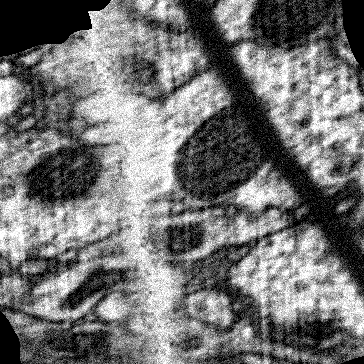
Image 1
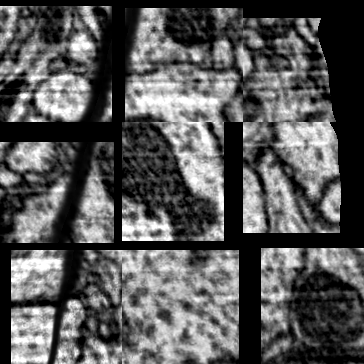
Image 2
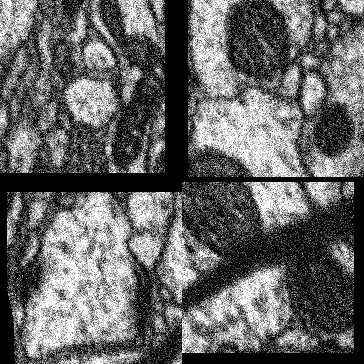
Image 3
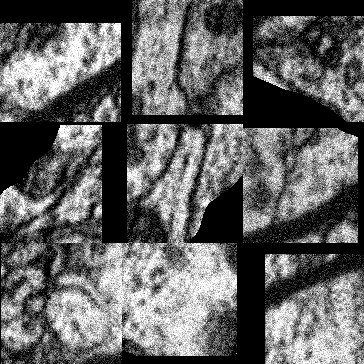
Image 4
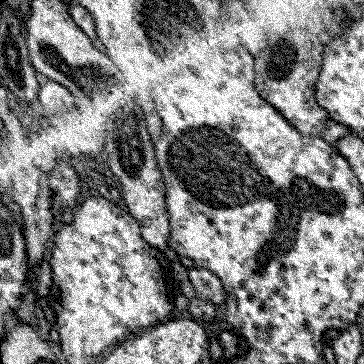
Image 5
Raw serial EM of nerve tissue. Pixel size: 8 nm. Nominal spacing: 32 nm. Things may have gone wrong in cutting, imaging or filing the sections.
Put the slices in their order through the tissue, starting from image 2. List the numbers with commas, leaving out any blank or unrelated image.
2, 1, 4, 5, 3

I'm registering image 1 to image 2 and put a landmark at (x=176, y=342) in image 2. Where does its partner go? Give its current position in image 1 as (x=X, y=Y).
(x=346, y=123)

